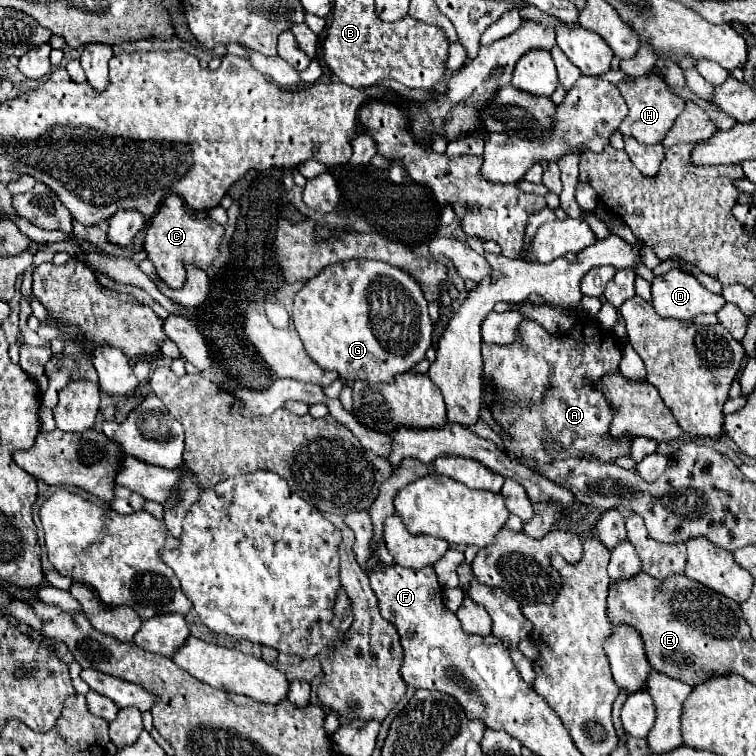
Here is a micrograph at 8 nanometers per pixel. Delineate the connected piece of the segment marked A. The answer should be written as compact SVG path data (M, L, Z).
M579 317L575 321L575 327L569 335L553 335L553 333L547 333L537 321L525 321L525 325L521 327L521 337L519 341L511 343L511 345L489 345L489 343L483 343L483 375L485 377L491 377L493 383L495 383L495 391L497 391L497 403L493 405L493 419L503 427L503 431L507 431L511 435L511 439L503 439L505 443L505 449L507 453L511 453L513 457L531 457L535 461L541 461L541 463L547 463L547 461L555 461L555 459L565 459L565 457L585 457L585 459L597 459L597 461L603 461L603 463L615 463L617 457L621 455L627 455L627 445L631 445L631 437L627 439L613 439L609 435L609 425L611 425L611 417L613 417L613 407L607 405L605 397L591 387L593 381L597 381L601 375L607 375L607 373L617 373L619 371L619 361L621 361L621 347L617 343L617 337L611 333L611 331L605 331L603 327L599 327L591 317Z

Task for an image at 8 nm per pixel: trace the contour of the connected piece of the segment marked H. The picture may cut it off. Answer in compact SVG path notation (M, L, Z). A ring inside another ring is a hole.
M651 73L647 77L639 77L631 83L619 83L619 91L623 93L627 105L629 105L629 115L619 127L621 135L631 135L641 143L661 143L667 131L671 129L673 121L679 117L679 113L685 109L685 101L679 99L675 93L671 93L665 83L661 81L659 75Z

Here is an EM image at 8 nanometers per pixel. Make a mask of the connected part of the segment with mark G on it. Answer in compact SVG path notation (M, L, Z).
M361 259L339 261L321 269L309 279L293 301L293 323L309 357L327 371L337 371L351 381L363 379L371 383L391 381L397 373L407 373L417 361L425 359L425 351L431 347L433 323L427 313L427 301L419 283L403 269L385 261Z

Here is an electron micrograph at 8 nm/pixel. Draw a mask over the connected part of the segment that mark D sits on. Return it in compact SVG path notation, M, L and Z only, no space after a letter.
M671 269L651 281L651 305L657 315L673 319L691 319L701 313L717 313L725 299L709 293L693 275Z

